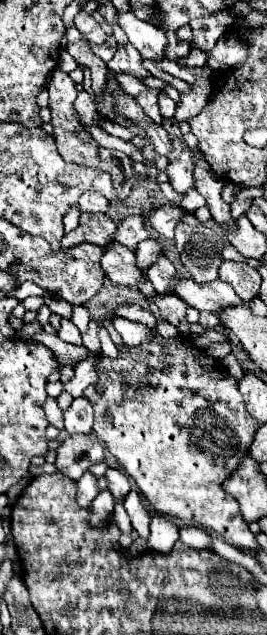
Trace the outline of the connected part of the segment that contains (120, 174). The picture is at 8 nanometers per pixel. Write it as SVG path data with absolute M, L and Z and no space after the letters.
M59 68L53 70L53 76L49 80L49 108L51 108L51 124L55 128L55 142L57 142L57 150L59 154L63 156L63 160L69 160L69 162L75 162L75 164L83 164L83 166L91 166L91 168L101 168L105 172L109 172L113 176L113 184L117 188L117 202L123 202L129 192L131 192L131 186L135 182L135 172L133 172L133 162L127 154L123 152L117 152L117 150L109 150L109 148L103 148L99 146L83 128L83 124L79 122L79 114L75 112L73 108L73 102L77 98L77 90L75 90L75 84L73 80L61 72Z

